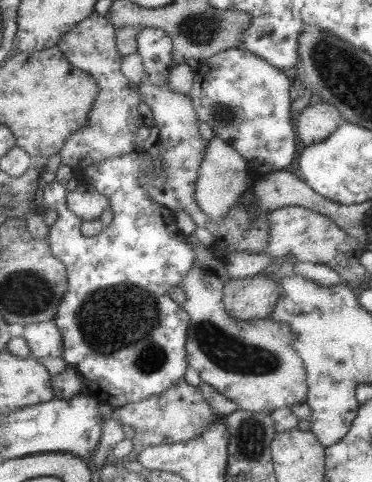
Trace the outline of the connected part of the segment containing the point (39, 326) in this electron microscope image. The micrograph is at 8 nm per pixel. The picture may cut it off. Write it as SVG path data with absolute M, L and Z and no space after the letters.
M44 321L23 327L23 337L28 345L29 355L40 357L64 356L63 333L56 321Z

